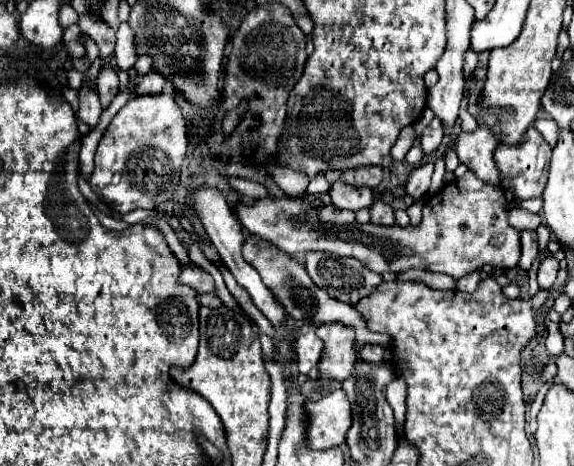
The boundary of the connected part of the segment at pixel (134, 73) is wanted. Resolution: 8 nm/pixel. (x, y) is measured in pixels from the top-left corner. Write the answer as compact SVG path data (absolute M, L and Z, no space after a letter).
M131 67L127 71L127 75L135 83L135 87L133 87L135 97L139 97L139 95L159 95L159 93L163 93L163 87L167 83L165 75L159 73L155 67L145 75L141 75L135 67Z

